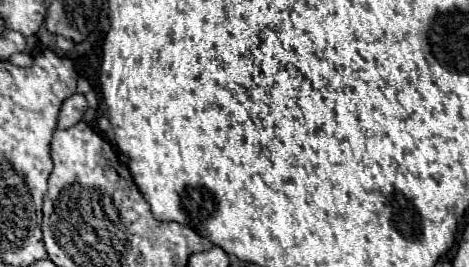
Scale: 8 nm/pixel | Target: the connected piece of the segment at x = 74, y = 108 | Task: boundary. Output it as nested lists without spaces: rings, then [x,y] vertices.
[[[79,93],[71,95],[71,97],[65,99],[63,105],[61,105],[57,127],[59,127],[59,129],[67,129],[67,127],[79,123],[79,121],[83,119],[85,109],[87,109],[87,101],[85,101],[85,97],[79,95]]]

